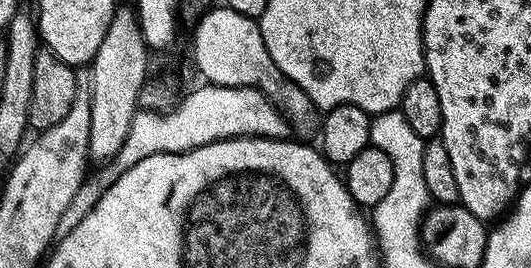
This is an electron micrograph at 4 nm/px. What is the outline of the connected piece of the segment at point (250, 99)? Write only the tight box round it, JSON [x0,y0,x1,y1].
[59,83,290,234]

